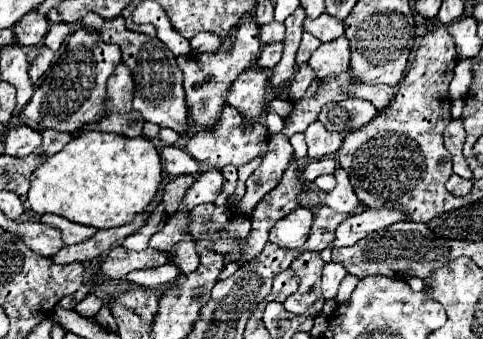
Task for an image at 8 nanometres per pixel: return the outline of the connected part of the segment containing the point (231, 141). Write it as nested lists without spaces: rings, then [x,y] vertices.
[[[224,106],[222,114],[220,114],[220,126],[216,130],[204,130],[204,132],[196,132],[196,134],[188,136],[184,142],[184,148],[196,160],[202,160],[204,164],[208,164],[212,168],[222,168],[226,164],[240,166],[240,164],[264,154],[268,150],[268,140],[270,140],[270,134],[268,134],[266,126],[254,124],[252,132],[244,132],[242,116],[238,114],[238,110],[232,106]]]

